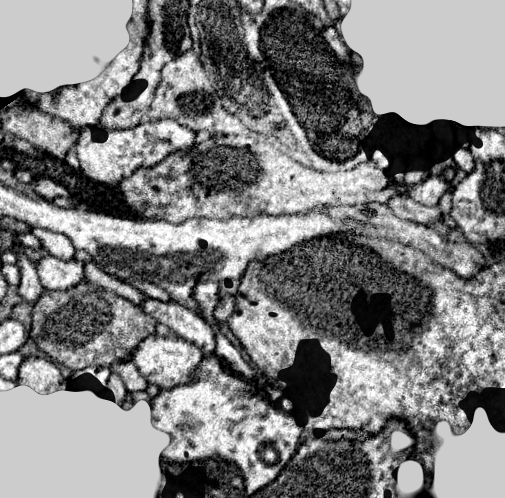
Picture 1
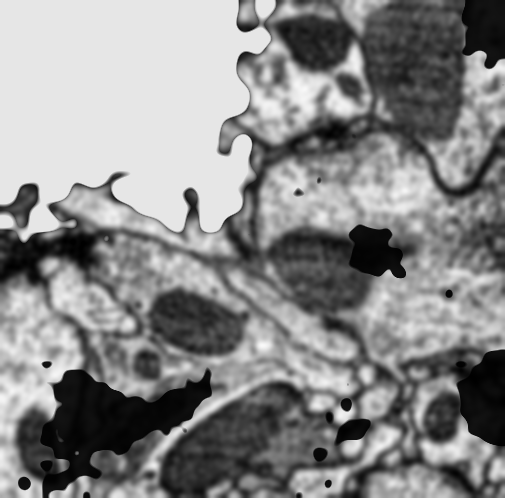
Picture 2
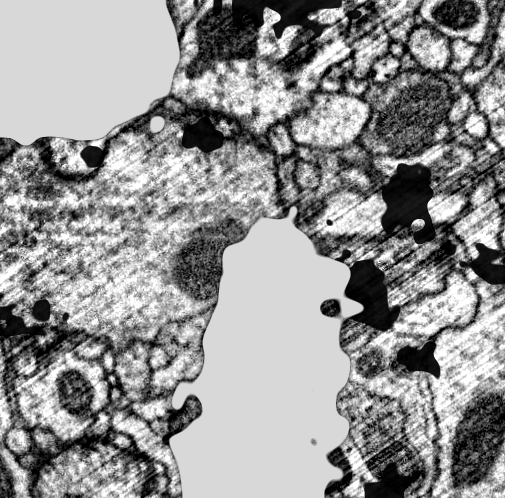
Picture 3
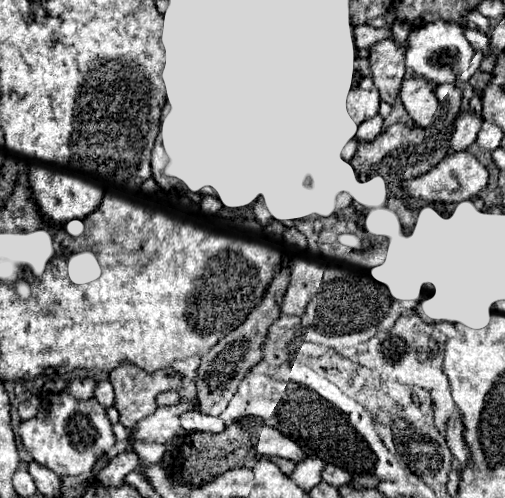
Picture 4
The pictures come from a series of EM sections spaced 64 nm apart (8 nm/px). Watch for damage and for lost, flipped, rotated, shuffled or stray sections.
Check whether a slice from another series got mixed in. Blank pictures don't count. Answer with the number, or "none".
none

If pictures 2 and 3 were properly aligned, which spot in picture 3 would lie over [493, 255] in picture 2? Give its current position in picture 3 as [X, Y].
[35, 228]

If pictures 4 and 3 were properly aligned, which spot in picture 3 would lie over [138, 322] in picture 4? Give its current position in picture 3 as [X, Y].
[138, 282]

